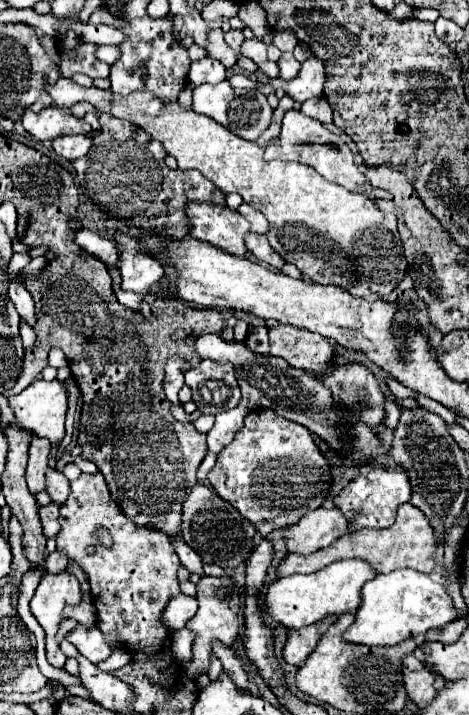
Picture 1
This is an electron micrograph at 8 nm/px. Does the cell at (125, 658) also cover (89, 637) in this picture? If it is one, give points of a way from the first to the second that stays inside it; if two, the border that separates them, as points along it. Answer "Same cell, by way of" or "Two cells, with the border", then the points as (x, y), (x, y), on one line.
Two cells, with the border (96, 665), (100, 662), (107, 660), (107, 658), (109, 658), (115, 652), (116, 648)

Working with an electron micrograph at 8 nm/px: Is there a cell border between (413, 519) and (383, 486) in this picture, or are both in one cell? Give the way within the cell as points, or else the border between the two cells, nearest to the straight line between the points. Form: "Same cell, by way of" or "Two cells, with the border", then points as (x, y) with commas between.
Two cells, with the border (353, 530), (362, 530), (363, 528), (388, 528), (391, 524), (395, 523), (399, 506), (401, 506), (401, 504), (406, 504), (407, 502), (410, 502)

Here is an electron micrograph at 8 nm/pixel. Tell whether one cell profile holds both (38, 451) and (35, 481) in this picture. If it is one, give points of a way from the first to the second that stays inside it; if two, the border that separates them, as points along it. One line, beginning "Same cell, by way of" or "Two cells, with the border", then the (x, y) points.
Same cell, by way of (32, 466)

